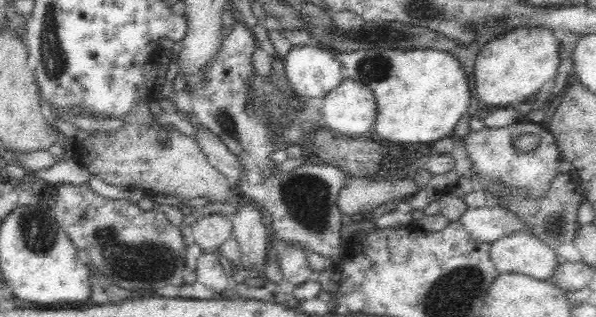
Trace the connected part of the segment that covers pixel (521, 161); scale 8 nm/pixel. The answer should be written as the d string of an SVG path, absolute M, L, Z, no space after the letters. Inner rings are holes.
M519 120L517 123L510 124L501 128L487 129L470 132L462 151L467 153L471 159L471 164L476 172L473 182L478 190L484 190L490 200L489 206L500 206L506 208L503 202L511 202L515 194L525 192L528 200L539 200L543 198L555 176L560 172L558 169L558 157L561 156L556 138L553 133L540 124L531 121ZM521 135L539 135L541 142L533 150L519 150L514 146L514 142Z

